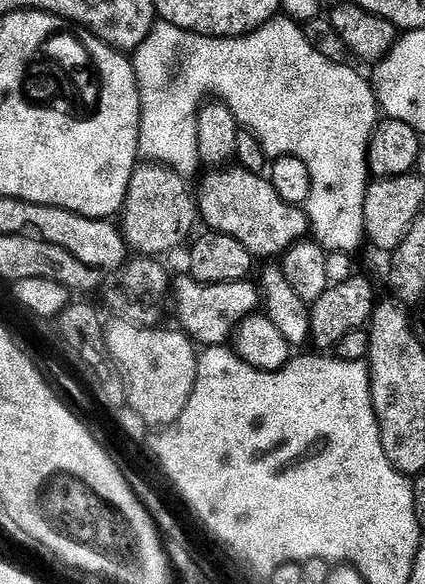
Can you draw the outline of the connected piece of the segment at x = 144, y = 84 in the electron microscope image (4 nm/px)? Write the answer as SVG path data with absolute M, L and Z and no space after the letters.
M276 17L270 19L264 27L258 27L251 35L243 35L240 39L212 39L210 35L195 35L192 31L182 31L171 23L156 22L155 28L149 33L149 37L133 53L133 66L137 85L139 86L139 154L144 160L155 165L170 167L172 171L179 172L184 177L191 177L195 170L200 170L199 146L197 145L197 125L199 113L208 97L214 97L218 102L224 103L235 114L236 119L246 130L254 133L259 138L259 144L265 149L265 153L272 160L277 160L283 155L292 155L305 165L309 165L311 174L311 192L305 204L305 210L310 228L315 231L314 238L320 247L328 253L334 251L355 251L362 243L365 243L365 228L363 226L363 202L367 196L369 186L369 168L367 165L367 149L371 146L371 136L374 135L377 124L381 119L381 107L375 98L375 88L367 83L354 71L343 63L329 61L329 57L321 57L317 49L309 45L302 26L293 19Z

